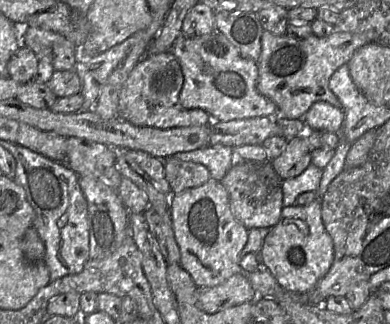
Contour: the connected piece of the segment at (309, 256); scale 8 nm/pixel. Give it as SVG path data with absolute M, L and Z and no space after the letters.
M316 199L306 206L283 207L279 222L272 228L265 237L261 256L263 264L273 275L277 283L288 292L306 294L311 292L319 281L328 273L334 260L334 244L331 236L325 229L322 220L322 199Z

